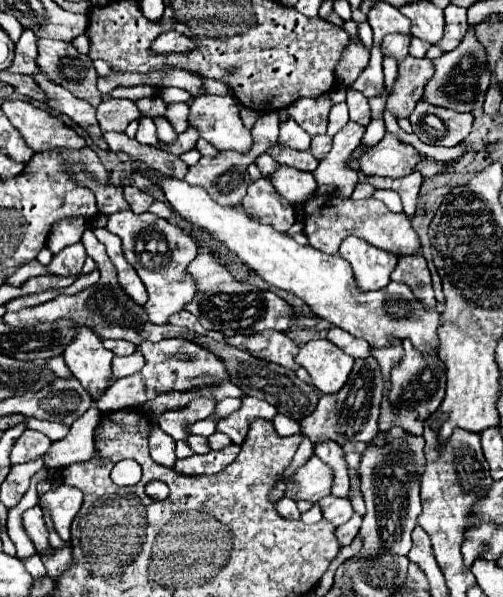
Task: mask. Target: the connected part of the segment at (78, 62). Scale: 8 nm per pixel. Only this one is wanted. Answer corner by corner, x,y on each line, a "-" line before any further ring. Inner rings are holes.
38,40
36,64
40,72
70,90
76,98
100,104
100,90
96,88
96,70
88,54
76,52
72,44
56,40

